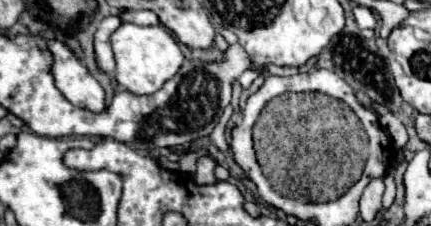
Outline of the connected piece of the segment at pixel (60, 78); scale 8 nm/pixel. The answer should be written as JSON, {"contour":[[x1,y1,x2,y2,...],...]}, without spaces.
{"contour":[[53,40,47,44,55,58,51,72,61,94,79,108,85,108,89,112,103,112,105,92,101,84,93,78,93,74,83,64,79,64,75,54,63,42]]}

